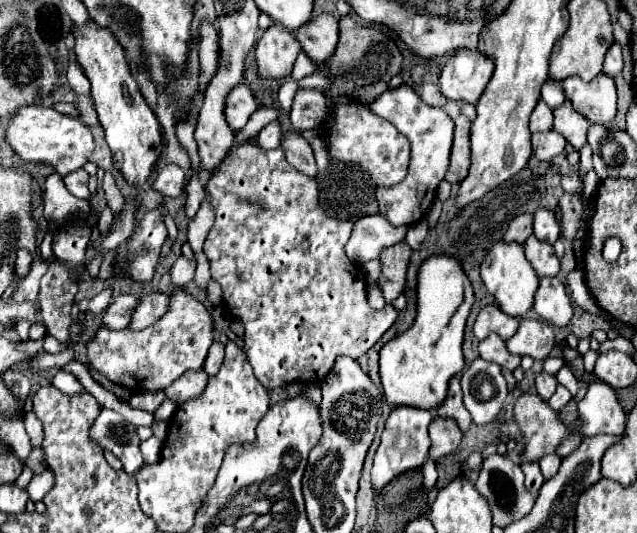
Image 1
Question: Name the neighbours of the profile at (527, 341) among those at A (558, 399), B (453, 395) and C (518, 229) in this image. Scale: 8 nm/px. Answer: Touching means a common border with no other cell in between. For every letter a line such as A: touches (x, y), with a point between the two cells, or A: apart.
A: apart
B: apart
C: apart

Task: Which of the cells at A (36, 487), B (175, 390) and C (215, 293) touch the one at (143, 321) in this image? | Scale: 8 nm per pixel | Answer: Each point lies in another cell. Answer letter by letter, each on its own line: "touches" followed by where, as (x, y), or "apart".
A: apart
B: apart
C: apart

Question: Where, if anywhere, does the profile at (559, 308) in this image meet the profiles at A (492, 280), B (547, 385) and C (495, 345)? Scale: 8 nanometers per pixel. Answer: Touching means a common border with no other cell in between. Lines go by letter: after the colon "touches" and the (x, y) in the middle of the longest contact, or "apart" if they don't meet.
A: touches (535, 292)
B: apart
C: apart

